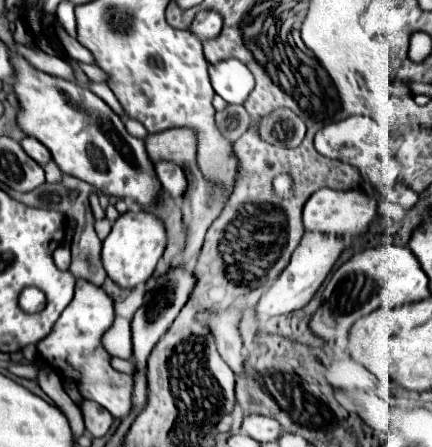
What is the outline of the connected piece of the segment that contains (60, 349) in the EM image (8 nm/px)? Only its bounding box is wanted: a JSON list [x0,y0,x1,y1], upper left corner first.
[38,280,132,418]

